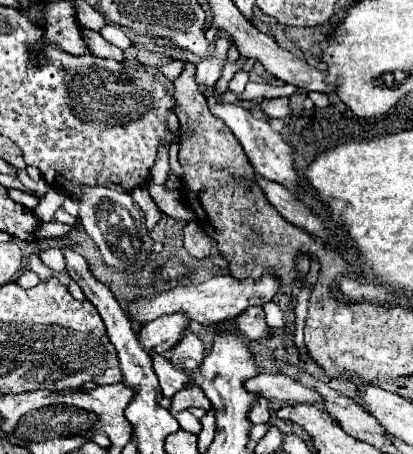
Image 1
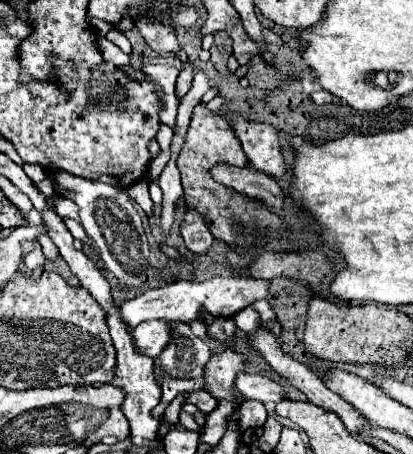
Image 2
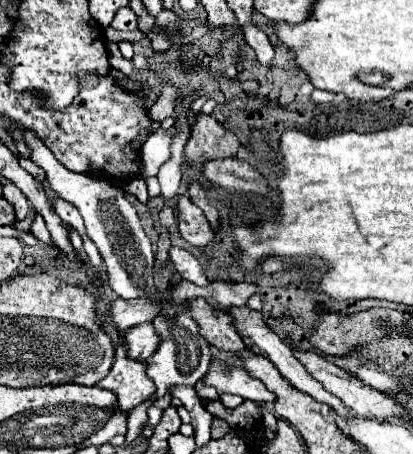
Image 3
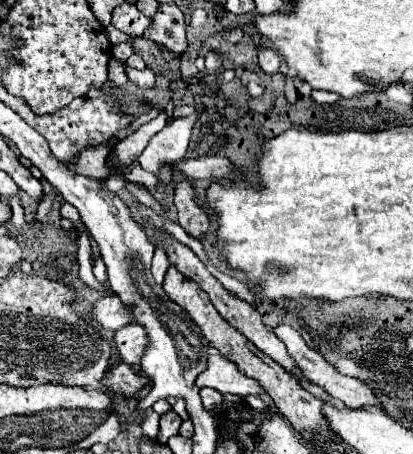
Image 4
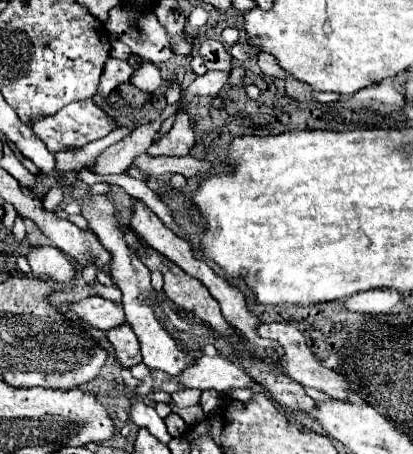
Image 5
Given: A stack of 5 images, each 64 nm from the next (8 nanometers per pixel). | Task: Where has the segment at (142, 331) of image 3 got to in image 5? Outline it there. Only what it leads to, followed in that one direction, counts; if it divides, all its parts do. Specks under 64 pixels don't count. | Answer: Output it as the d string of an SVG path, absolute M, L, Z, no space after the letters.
M122 324L120 328L112 328L108 332L108 340L112 342L112 346L116 350L116 358L118 358L120 366L132 368L142 362L140 342L138 342L138 336L134 334L130 324Z

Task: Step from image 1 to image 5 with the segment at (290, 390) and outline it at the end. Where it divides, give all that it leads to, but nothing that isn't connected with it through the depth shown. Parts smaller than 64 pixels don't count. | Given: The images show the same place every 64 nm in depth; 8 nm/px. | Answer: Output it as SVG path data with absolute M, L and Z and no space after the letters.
M202 356L202 360L188 368L188 372L180 374L180 382L198 390L214 388L222 394L252 386L252 378L238 364L222 356Z

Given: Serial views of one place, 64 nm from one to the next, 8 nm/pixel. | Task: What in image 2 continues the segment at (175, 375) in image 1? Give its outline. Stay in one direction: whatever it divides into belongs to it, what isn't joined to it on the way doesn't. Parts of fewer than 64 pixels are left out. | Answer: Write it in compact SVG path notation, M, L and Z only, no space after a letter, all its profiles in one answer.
M164 376L162 378L162 402L172 402L180 392L190 392L190 390L200 390L204 388L202 380L182 380L174 376Z

